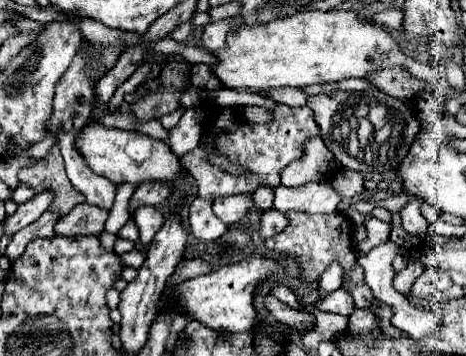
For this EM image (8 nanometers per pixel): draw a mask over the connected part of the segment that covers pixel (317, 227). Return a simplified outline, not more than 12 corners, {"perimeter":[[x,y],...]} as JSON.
{"perimeter":[[285,213],[265,241],[295,257],[305,281],[337,259],[355,265],[353,225],[343,213]]}

